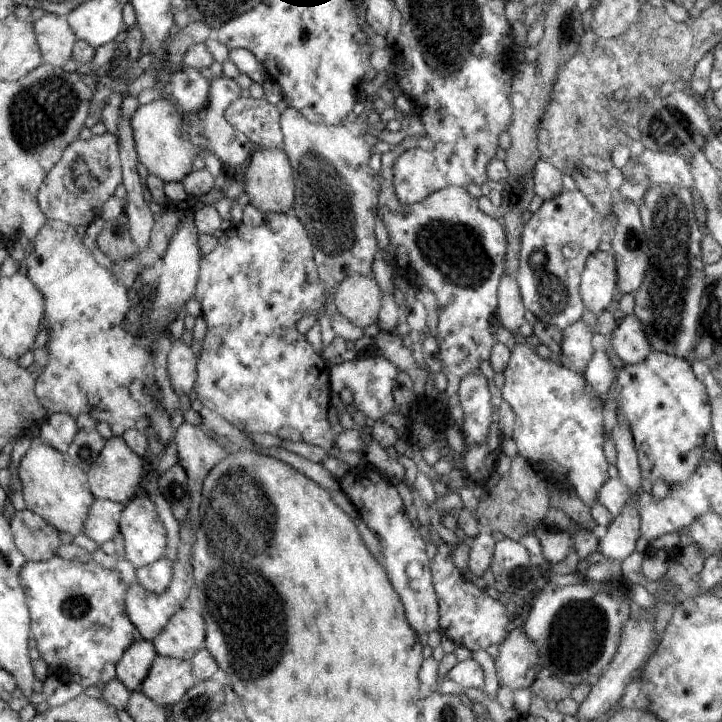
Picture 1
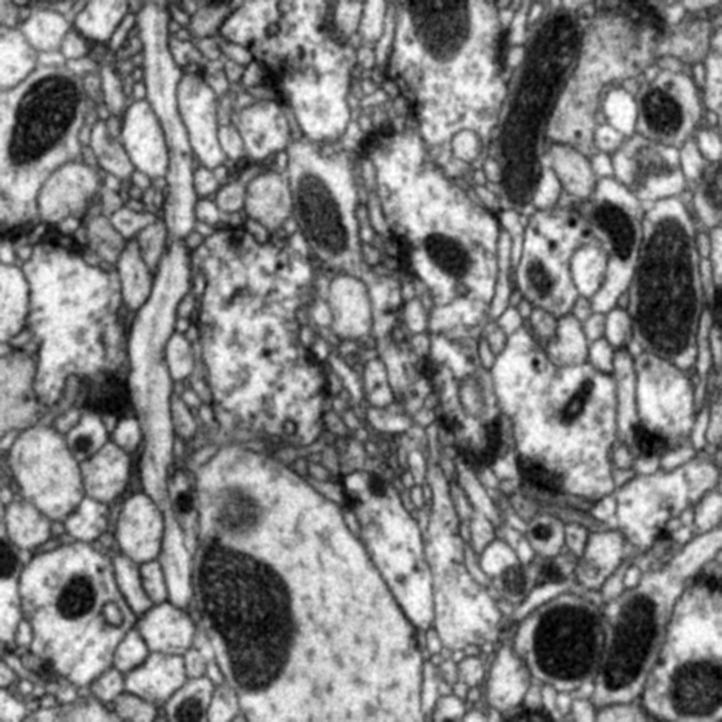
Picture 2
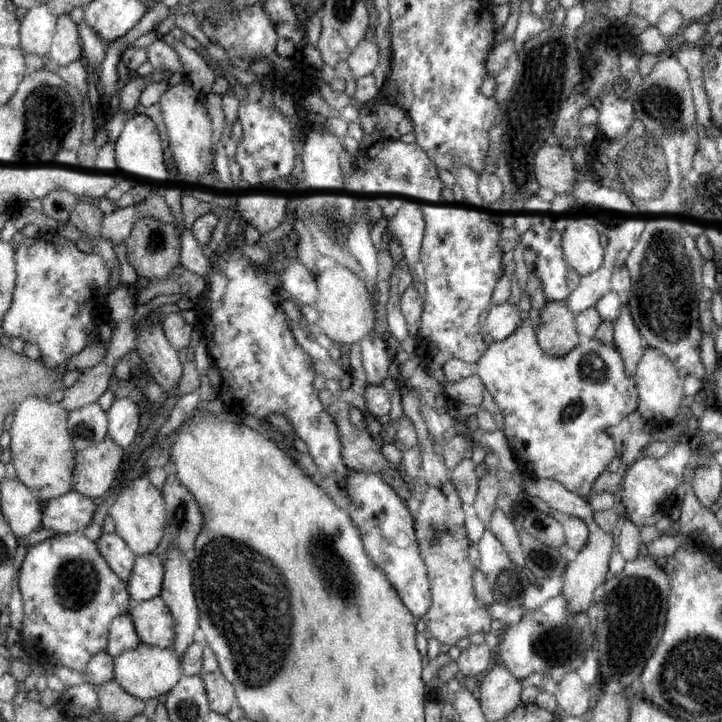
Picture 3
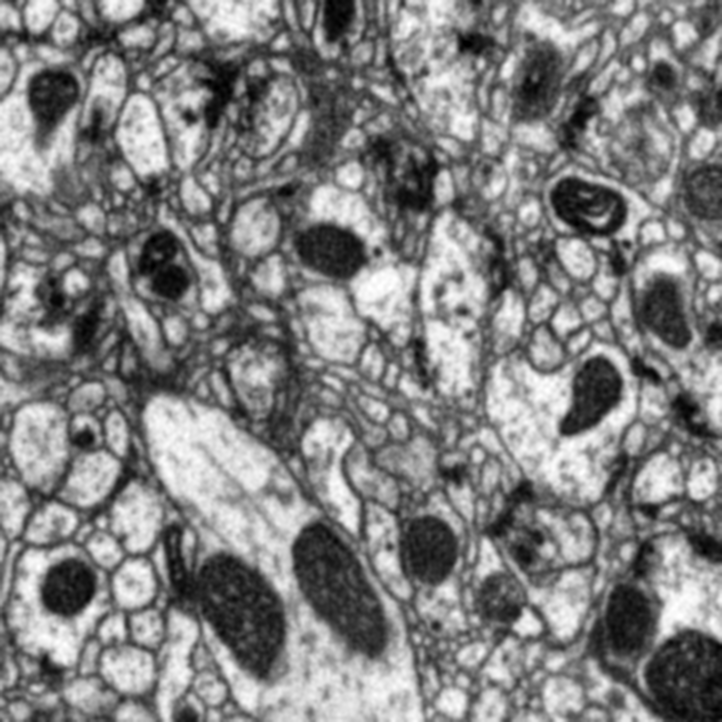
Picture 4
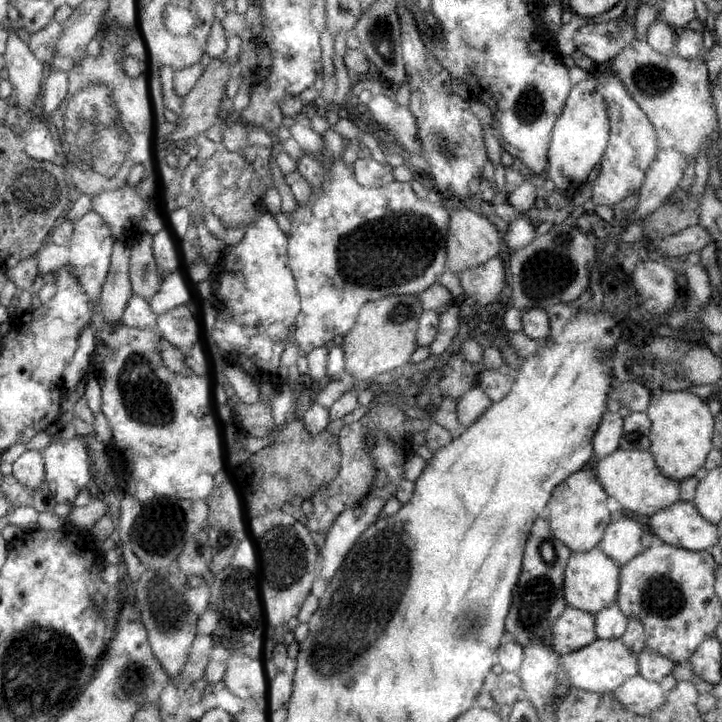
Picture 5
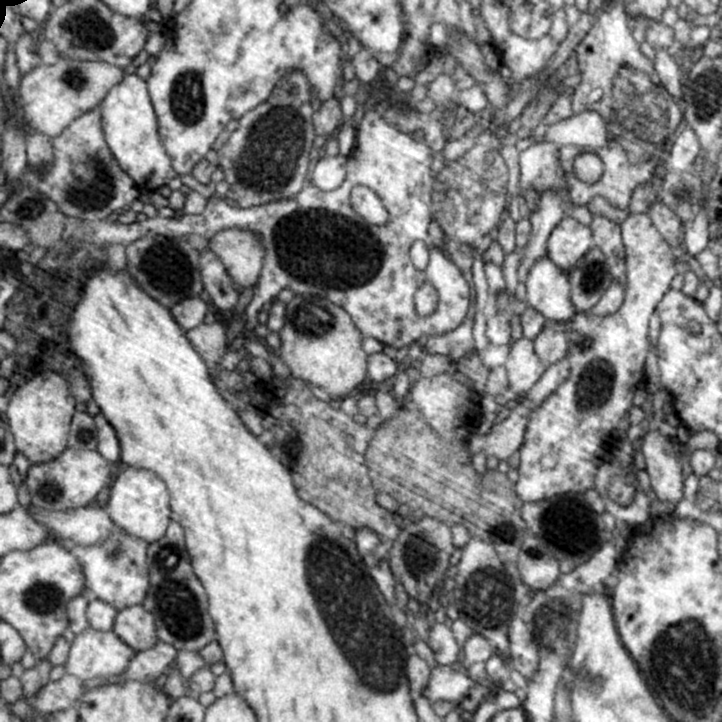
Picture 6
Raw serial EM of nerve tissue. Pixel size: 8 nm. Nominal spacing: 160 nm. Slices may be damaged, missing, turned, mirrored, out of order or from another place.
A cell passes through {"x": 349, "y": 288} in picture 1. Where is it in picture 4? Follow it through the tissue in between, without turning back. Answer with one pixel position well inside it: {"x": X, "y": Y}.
{"x": 336, "y": 335}

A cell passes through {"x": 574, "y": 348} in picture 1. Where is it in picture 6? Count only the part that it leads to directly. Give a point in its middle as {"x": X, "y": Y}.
{"x": 523, "y": 368}

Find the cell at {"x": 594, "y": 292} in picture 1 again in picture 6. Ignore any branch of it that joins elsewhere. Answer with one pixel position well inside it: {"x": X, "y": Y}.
{"x": 570, "y": 242}

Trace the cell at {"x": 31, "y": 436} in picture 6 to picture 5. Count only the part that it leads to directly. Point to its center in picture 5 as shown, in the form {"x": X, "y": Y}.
{"x": 681, "y": 434}

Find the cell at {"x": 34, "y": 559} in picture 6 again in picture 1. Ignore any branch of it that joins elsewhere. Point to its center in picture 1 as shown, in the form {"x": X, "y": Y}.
{"x": 80, "y": 619}

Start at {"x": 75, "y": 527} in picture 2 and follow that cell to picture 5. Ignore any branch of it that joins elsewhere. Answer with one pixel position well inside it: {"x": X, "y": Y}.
{"x": 678, "y": 525}

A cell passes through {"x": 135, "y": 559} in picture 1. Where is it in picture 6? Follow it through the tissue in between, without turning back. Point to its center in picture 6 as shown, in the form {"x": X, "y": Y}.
{"x": 140, "y": 502}

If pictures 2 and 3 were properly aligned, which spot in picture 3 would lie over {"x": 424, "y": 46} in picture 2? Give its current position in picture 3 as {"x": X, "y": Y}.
{"x": 422, "y": 61}

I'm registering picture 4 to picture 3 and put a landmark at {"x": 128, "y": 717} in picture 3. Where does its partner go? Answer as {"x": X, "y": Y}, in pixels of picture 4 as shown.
{"x": 128, "y": 720}

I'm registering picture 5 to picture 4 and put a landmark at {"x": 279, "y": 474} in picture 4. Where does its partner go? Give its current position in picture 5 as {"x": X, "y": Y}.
{"x": 429, "y": 476}

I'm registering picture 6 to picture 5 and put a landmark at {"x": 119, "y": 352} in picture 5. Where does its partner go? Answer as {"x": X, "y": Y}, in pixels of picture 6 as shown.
{"x": 618, "y": 355}

